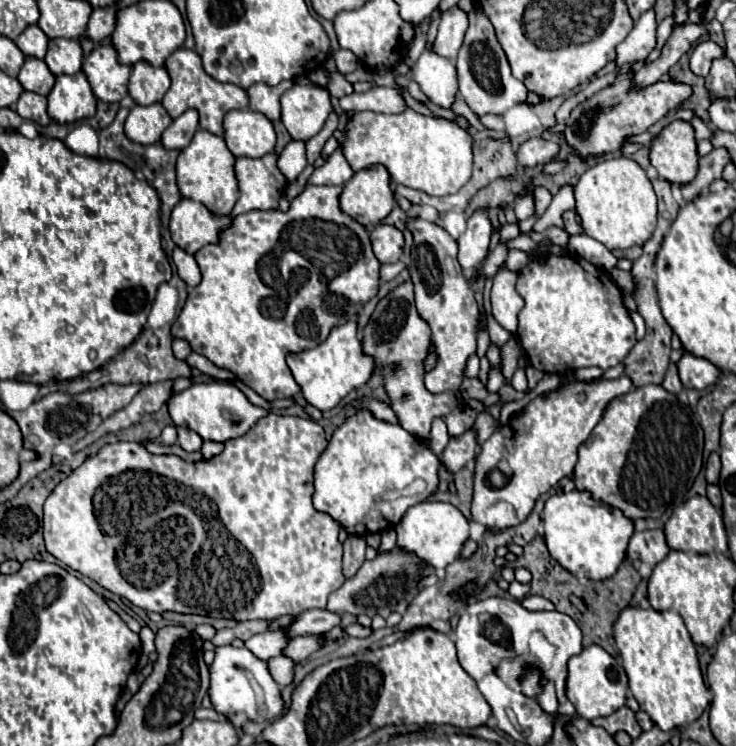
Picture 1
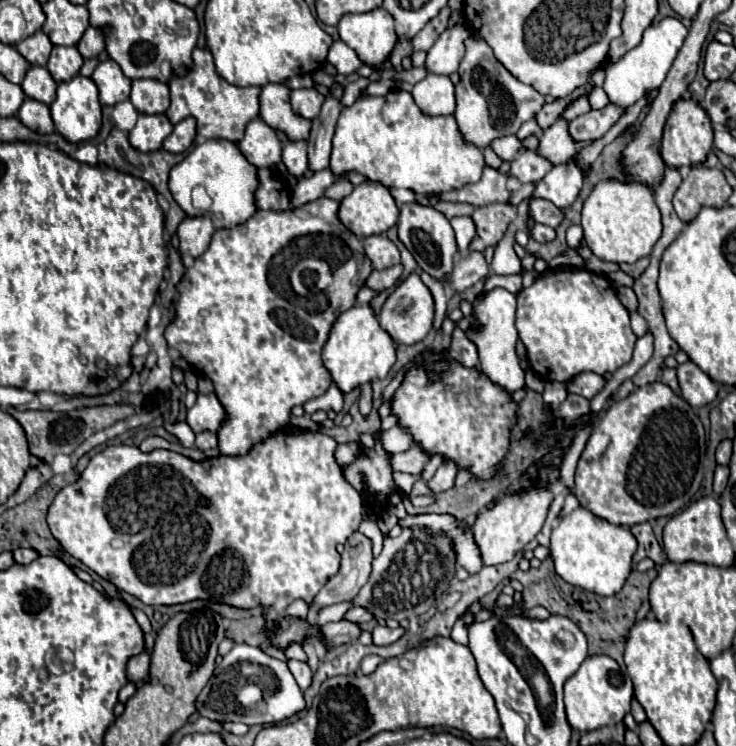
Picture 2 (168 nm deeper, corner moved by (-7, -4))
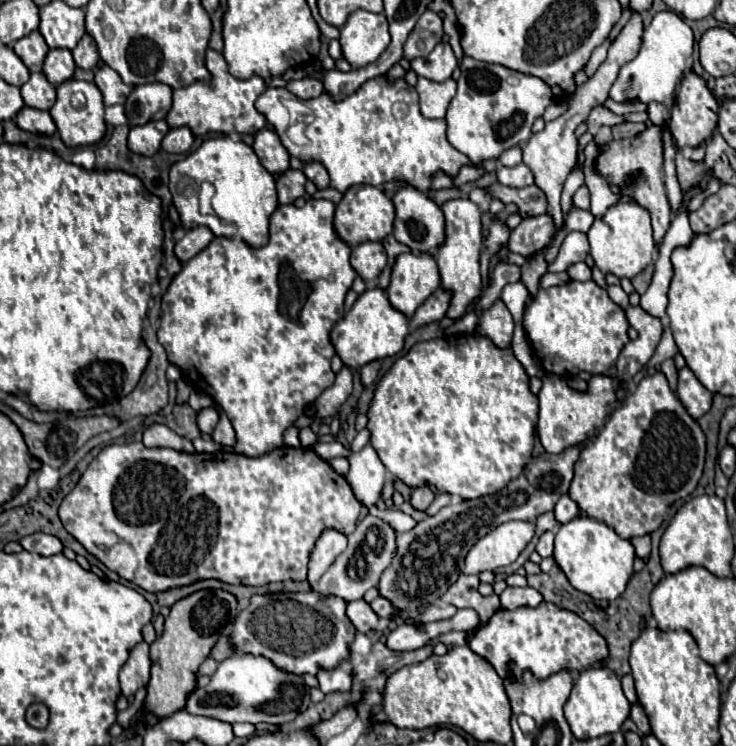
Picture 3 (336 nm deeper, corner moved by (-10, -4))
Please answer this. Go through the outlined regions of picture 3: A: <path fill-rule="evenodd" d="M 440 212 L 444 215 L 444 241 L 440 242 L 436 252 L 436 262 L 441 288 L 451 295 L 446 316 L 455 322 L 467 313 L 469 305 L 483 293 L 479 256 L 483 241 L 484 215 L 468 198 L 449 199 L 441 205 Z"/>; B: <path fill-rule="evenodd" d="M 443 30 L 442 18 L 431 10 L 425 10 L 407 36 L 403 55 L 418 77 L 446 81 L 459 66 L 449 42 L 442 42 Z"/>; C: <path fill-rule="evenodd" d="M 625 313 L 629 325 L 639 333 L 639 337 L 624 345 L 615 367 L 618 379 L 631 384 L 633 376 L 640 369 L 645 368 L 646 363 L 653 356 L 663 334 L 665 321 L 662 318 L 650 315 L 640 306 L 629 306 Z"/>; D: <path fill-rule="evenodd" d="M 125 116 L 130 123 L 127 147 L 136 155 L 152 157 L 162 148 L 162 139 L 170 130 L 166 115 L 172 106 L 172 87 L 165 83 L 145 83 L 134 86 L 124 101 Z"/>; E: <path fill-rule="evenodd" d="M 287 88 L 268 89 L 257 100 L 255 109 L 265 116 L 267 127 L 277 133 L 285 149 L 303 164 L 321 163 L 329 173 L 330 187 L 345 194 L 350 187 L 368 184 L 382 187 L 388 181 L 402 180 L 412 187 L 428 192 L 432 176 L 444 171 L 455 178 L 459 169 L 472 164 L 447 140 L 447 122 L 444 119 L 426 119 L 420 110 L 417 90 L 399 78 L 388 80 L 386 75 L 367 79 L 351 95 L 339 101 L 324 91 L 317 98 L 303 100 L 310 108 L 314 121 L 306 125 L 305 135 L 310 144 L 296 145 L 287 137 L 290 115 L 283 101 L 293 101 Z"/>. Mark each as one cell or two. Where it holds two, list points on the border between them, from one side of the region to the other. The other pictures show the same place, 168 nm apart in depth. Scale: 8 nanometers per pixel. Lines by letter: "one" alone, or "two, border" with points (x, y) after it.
A: one
B: two, border (441, 42), (426, 55), (418, 56), (409, 61)
C: one
D: two, border (165, 119), (149, 120), (145, 124), (129, 127)
E: one

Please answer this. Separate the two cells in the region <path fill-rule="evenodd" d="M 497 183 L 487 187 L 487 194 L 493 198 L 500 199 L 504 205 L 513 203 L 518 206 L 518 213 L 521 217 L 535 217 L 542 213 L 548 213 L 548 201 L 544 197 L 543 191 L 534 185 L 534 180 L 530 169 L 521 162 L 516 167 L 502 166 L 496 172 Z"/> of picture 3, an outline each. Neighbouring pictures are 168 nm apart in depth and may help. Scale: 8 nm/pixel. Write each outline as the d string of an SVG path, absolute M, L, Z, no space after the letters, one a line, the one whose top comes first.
M521 162L516 167L502 166L496 172L497 182L508 188L522 189L534 184L533 176L527 165Z
M497 182L489 185L486 189L489 196L500 199L504 205L516 204L521 217L535 217L542 213L548 213L547 198L544 197L543 191L534 184L522 189L515 189Z

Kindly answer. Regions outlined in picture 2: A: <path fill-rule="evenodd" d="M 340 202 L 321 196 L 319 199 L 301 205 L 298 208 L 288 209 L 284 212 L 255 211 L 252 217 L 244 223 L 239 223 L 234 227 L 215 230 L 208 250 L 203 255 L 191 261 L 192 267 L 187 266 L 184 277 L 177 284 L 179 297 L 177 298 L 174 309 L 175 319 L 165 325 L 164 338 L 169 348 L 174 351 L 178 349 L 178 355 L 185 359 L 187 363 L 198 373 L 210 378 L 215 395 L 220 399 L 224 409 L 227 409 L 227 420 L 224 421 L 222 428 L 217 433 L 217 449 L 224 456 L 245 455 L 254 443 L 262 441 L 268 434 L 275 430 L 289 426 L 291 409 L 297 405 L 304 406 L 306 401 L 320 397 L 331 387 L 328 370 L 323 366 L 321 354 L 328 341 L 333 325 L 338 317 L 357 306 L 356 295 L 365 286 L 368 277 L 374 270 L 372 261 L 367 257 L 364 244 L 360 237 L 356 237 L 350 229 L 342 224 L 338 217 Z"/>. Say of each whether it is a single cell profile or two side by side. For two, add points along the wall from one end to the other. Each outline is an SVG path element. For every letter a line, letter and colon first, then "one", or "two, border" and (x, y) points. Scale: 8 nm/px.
A: one

